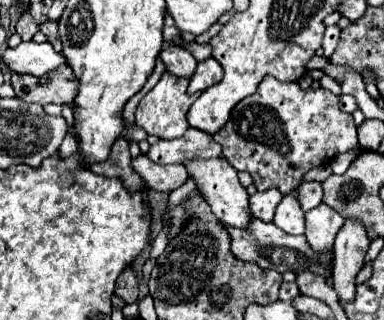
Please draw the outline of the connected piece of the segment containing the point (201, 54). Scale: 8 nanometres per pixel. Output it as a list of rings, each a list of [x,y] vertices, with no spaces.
[[[187,42],[185,48],[187,48],[199,62],[211,58],[211,46],[209,46],[209,44],[193,44],[193,42]]]

